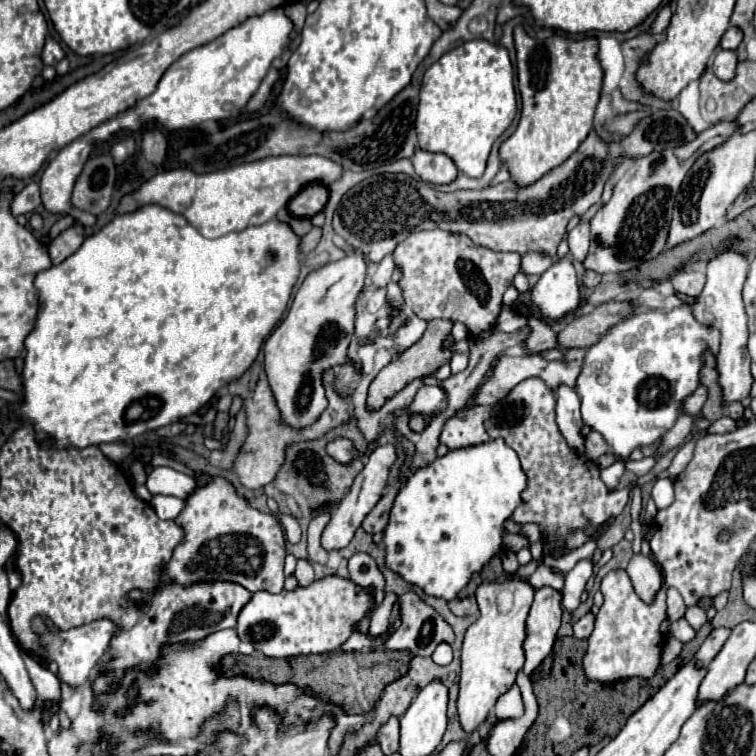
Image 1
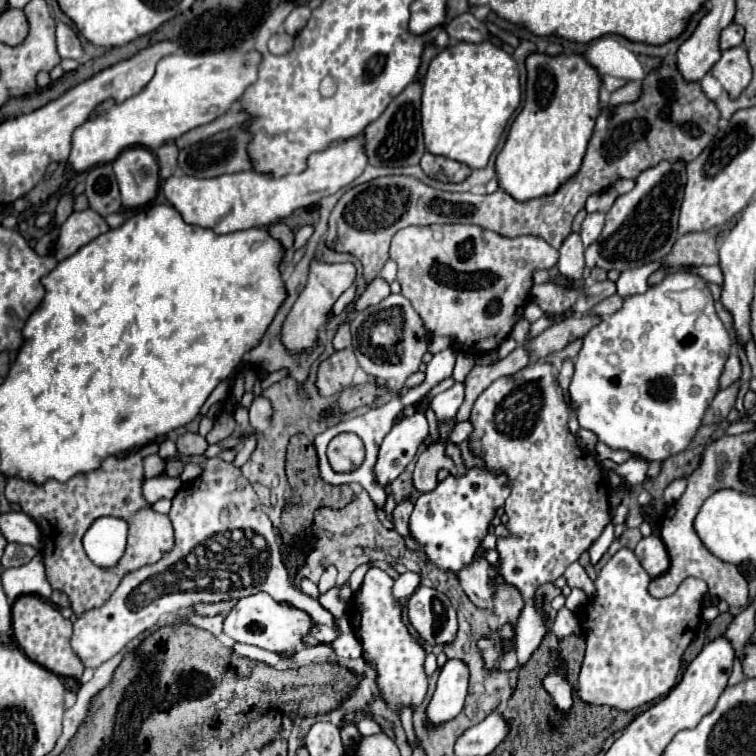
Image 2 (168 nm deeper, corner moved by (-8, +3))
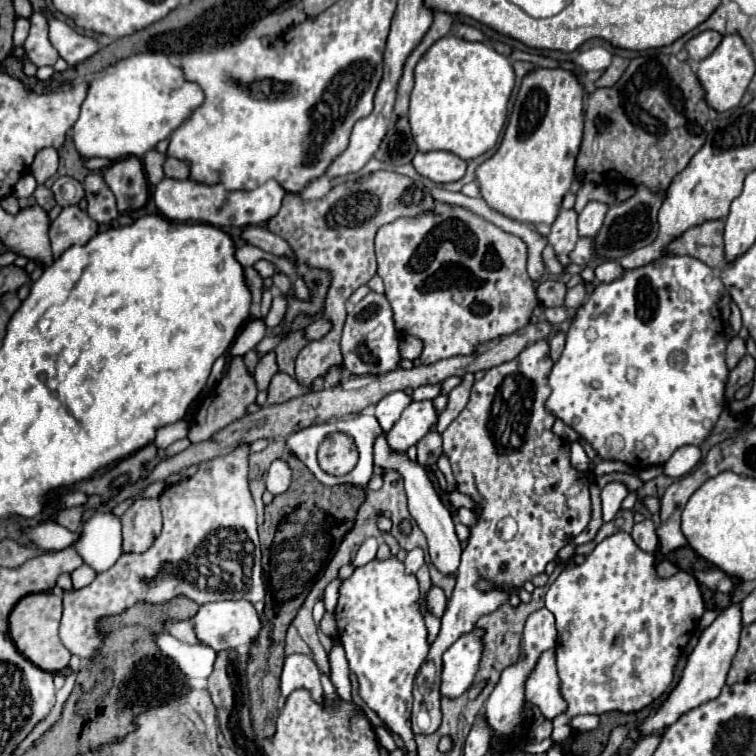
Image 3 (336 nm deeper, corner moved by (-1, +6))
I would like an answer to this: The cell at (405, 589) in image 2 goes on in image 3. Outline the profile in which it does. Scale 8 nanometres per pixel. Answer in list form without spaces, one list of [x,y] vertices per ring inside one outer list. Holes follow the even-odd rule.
[[[420,547],[412,549],[412,551],[406,555],[406,559],[404,559],[406,573],[416,573],[424,563],[426,563],[426,561],[424,561],[424,551],[422,551]]]

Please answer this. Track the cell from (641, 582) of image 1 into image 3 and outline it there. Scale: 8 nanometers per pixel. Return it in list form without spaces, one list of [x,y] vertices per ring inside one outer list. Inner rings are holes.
[[[644,519],[642,523],[636,523],[632,529],[632,539],[640,549],[646,549],[648,553],[654,553],[658,549],[658,535],[652,519]]]

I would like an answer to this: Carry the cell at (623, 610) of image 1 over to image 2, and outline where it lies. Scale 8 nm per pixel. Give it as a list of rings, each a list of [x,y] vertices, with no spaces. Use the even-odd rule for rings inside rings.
[[[627,548],[619,550],[599,572],[599,576],[595,578],[595,586],[597,586],[597,596],[593,600],[589,600],[581,610],[579,610],[579,618],[581,618],[581,628],[583,628],[583,634],[585,634],[585,640],[587,640],[587,650],[585,650],[585,660],[583,660],[583,666],[581,666],[581,674],[579,674],[579,696],[583,702],[587,704],[607,704],[607,706],[613,706],[613,708],[619,708],[619,710],[633,710],[637,706],[643,706],[651,700],[657,698],[657,692],[669,692],[675,682],[677,682],[677,672],[679,672],[679,666],[681,666],[681,656],[685,652],[685,648],[689,646],[689,642],[695,638],[697,634],[697,624],[701,622],[701,600],[703,600],[703,594],[707,592],[707,584],[703,580],[697,580],[697,578],[689,578],[685,580],[677,592],[673,596],[667,596],[667,598],[651,598],[649,592],[647,592],[647,586],[649,586],[649,576],[647,572],[641,568],[639,560],[635,558],[635,554]]]

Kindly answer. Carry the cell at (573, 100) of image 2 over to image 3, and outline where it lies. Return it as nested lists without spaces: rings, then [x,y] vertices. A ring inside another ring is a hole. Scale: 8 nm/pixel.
[[[534,69],[522,81],[518,99],[514,103],[512,117],[504,131],[498,151],[476,169],[476,181],[482,199],[490,209],[502,213],[512,221],[526,225],[552,225],[560,211],[564,195],[570,191],[576,167],[576,155],[584,129],[584,91],[578,79],[564,69]]]

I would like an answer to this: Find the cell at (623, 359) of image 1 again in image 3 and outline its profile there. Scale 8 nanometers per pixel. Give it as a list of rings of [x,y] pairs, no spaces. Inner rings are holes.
[[[664,257],[664,261],[652,261],[648,265],[642,265],[638,269],[624,269],[622,275],[610,283],[598,283],[596,289],[588,295],[588,299],[576,309],[576,315],[572,319],[572,325],[566,333],[566,345],[560,355],[560,359],[554,363],[554,367],[548,373],[548,387],[552,389],[546,409],[556,417],[562,419],[566,425],[570,425],[584,441],[592,445],[596,451],[596,459],[612,459],[612,461],[624,461],[636,471],[664,465],[672,453],[682,445],[702,445],[706,437],[712,433],[718,417],[726,409],[726,381],[728,381],[728,367],[726,367],[726,339],[724,339],[724,323],[718,309],[718,301],[726,293],[720,277],[714,275],[712,267],[706,263],[694,259],[694,257]]]

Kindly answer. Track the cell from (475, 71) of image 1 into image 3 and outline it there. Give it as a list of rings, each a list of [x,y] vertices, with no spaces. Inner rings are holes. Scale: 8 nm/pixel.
[[[458,37],[438,39],[414,67],[408,121],[418,151],[428,151],[416,153],[412,161],[416,171],[434,183],[462,179],[466,161],[484,155],[496,145],[506,121],[512,87],[514,69],[508,57],[484,43],[472,43]]]

